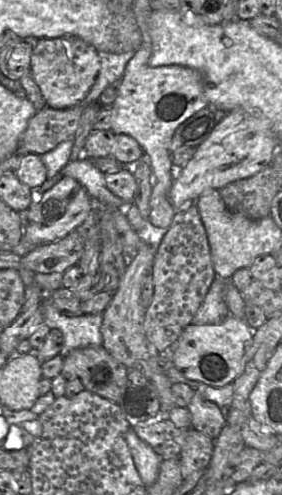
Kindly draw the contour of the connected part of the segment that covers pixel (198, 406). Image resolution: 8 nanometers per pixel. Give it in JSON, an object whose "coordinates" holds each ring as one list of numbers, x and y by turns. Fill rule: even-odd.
{"coordinates":[[198,390,188,408,193,417,192,427,216,440,226,425,226,409,207,399]]}

